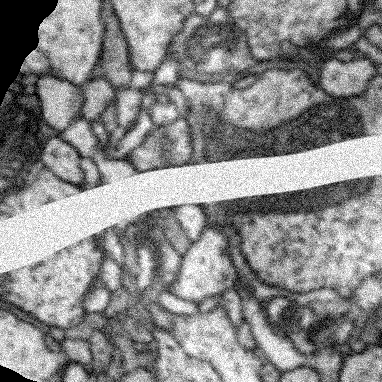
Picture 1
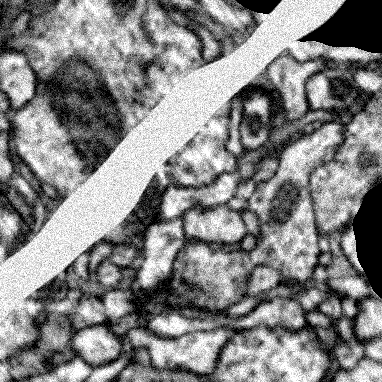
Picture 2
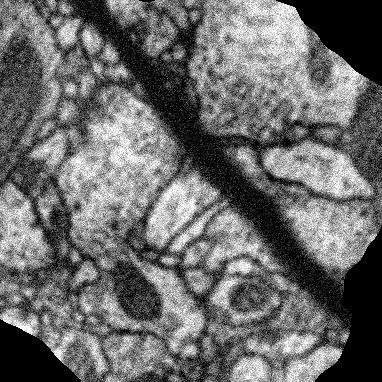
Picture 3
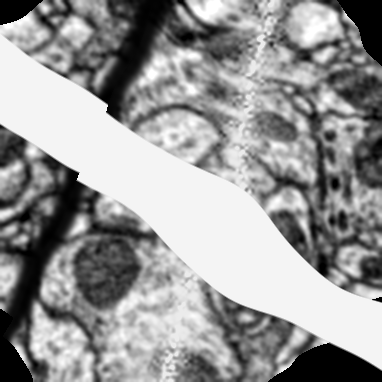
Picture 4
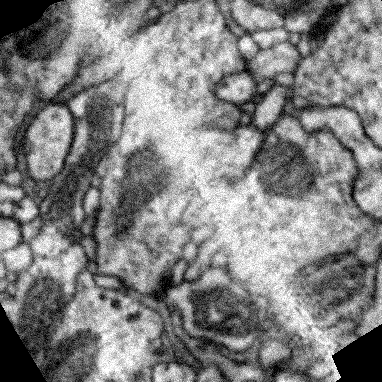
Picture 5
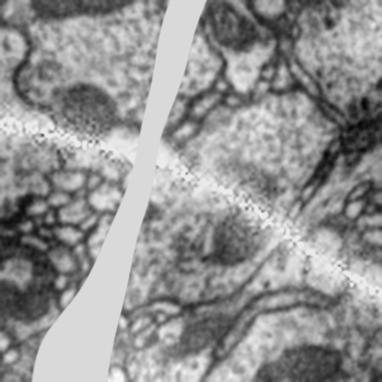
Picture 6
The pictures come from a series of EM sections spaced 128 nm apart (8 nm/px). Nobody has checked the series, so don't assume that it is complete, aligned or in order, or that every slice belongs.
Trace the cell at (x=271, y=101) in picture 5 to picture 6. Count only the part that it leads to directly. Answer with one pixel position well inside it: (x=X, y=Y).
(x=67, y=182)

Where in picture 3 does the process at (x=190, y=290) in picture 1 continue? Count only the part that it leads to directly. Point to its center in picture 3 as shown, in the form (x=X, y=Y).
(x=178, y=204)

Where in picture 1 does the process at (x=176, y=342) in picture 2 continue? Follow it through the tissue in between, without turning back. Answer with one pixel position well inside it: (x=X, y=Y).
(x=62, y=159)

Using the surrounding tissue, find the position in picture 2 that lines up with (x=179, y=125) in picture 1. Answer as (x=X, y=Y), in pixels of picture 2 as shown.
(x=123, y=265)

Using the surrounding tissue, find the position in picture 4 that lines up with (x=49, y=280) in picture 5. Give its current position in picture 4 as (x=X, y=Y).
(x=340, y=93)

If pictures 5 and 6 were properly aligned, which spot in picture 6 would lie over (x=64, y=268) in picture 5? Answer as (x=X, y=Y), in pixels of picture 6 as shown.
(x=372, y=141)

